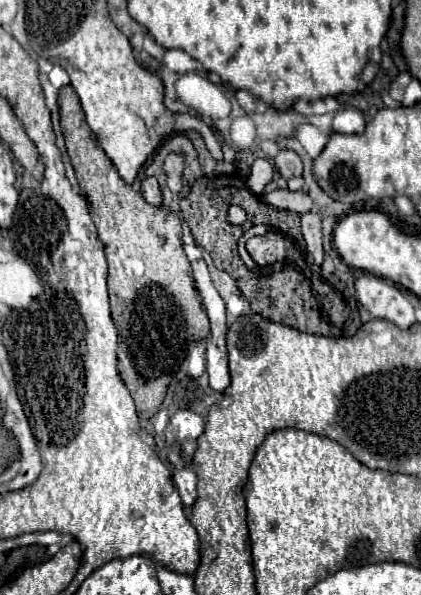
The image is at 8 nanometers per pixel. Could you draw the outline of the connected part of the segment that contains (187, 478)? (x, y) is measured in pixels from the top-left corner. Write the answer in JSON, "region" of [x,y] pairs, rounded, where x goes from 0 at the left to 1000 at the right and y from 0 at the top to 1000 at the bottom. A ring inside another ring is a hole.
{"region":[[[439,785],[439,788],[425,788],[411,795],[411,812],[430,832],[430,842],[435,842],[435,852],[449,859],[454,849],[463,845],[468,839],[468,802],[458,795],[458,788]]]}

